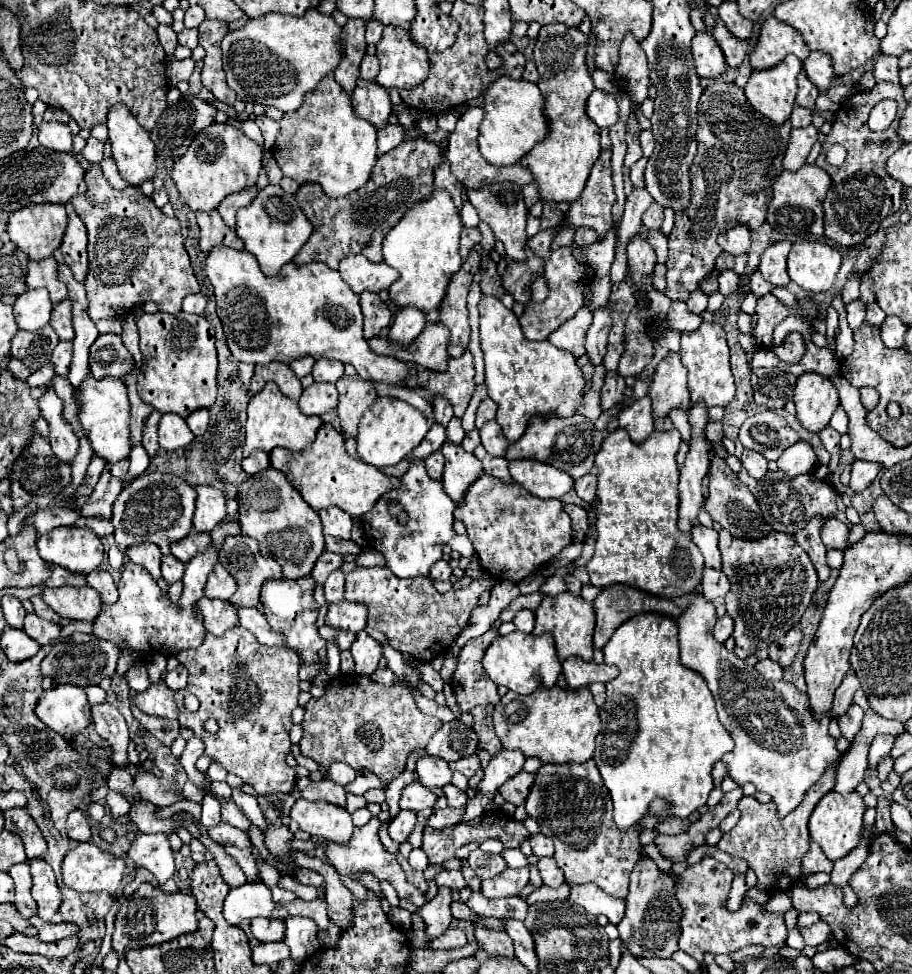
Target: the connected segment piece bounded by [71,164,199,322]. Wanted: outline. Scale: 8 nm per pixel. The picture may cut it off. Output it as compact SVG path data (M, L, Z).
M99 164L89 166L85 182L87 191L75 196L71 203L89 232L89 274L85 280L89 318L93 322L101 318L119 318L147 300L157 302L161 312L177 314L183 298L199 292L189 254L183 246L179 220L165 216L141 188L113 188Z

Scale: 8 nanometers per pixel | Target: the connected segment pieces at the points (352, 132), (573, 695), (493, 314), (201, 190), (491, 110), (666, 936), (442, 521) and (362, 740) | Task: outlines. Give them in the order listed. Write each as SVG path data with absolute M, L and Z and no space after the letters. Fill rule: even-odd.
M333 76L321 78L299 110L281 118L281 132L273 156L285 176L299 184L319 182L325 194L337 198L367 184L377 162L377 130L371 122L359 118L351 106L351 96L341 90Z
M539 686L539 690L527 696L507 692L493 708L493 726L503 748L521 750L525 756L537 756L543 764L565 764L593 758L601 718L589 688L563 690L559 686Z
M483 296L481 314L481 350L485 354L485 384L491 400L497 402L497 424L509 442L523 436L531 416L573 416L583 404L587 382L573 354L551 346L551 342L527 340L521 332L513 310L505 308L499 298Z
M213 122L195 136L187 152L173 164L171 178L191 210L215 210L225 196L245 190L257 182L261 160L263 148L255 140L247 138L241 128Z
M499 78L485 92L485 120L479 128L479 150L495 166L511 166L523 160L549 134L545 98L539 86L529 80Z
M643 854L631 872L631 888L627 896L627 910L623 920L617 924L619 938L627 944L633 956L649 956L649 958L671 958L677 952L679 938L679 918L683 908L675 898L675 882L677 876L671 872L663 872L657 868L653 858Z
M411 460L411 468L401 478L399 490L391 490L379 500L385 500L385 502L397 500L397 502L401 502L401 506L409 514L407 524L391 522L391 526L389 526L391 530L379 530L379 502L375 504L375 508L371 512L367 512L363 516L363 532L367 536L369 546L373 546L375 550L379 550L385 556L387 568L395 576L399 576L399 578L429 576L429 568L443 554L441 552L443 544L450 544L452 550L462 553L461 555L466 558L473 559L474 556L476 557L475 549L468 537L458 535L453 529L455 502L445 494L441 480L429 478L423 460Z
M341 674L327 684L323 698L307 702L305 718L301 724L303 724L303 738L299 742L301 754L319 762L323 772L329 768L331 762L339 760L339 762L349 764L357 772L367 770L367 772L375 772L387 780L393 780L403 772L409 752L415 748L427 746L429 738L435 734L435 730L439 730L439 726L443 722L435 716L423 714L415 706L413 696L399 686L379 686L377 682L371 682L369 676Z

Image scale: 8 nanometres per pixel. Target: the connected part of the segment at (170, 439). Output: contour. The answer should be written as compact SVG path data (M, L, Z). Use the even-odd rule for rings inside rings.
M163 414L159 420L159 446L163 450L185 448L193 440L193 432L179 414Z

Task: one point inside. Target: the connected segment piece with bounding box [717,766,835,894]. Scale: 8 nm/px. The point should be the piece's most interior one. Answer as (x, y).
(773, 847)

